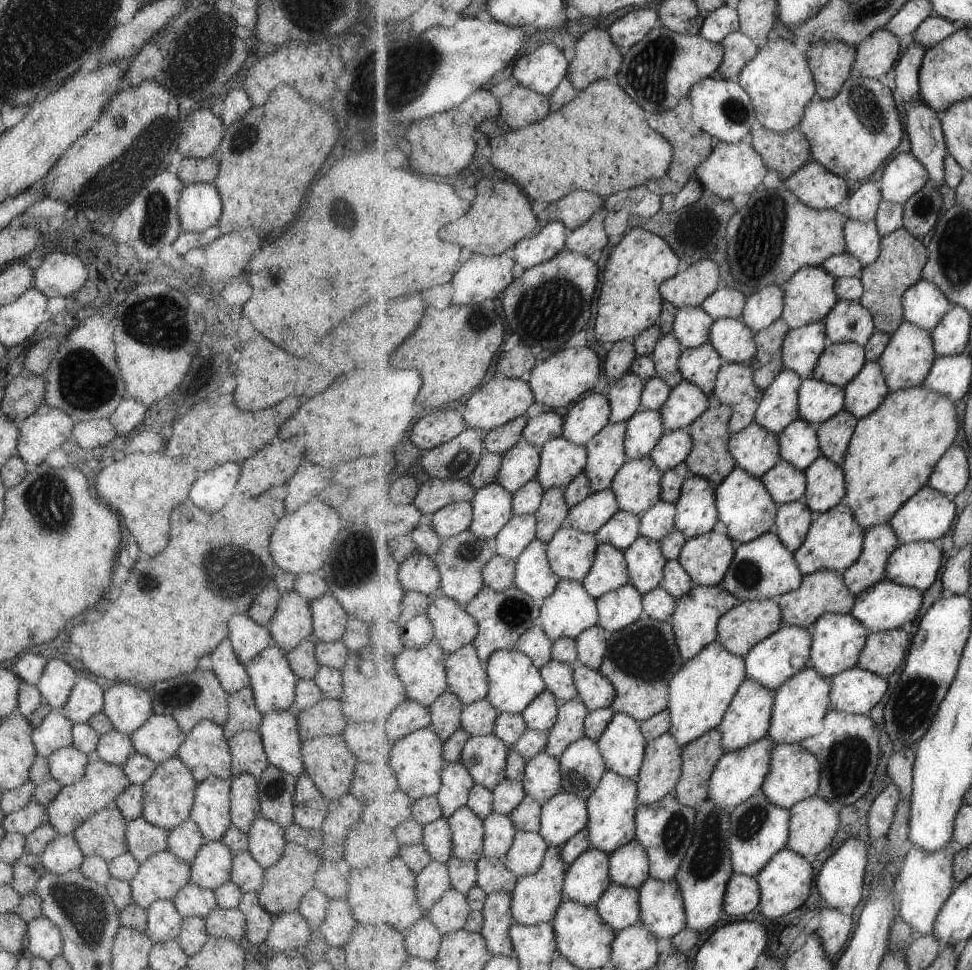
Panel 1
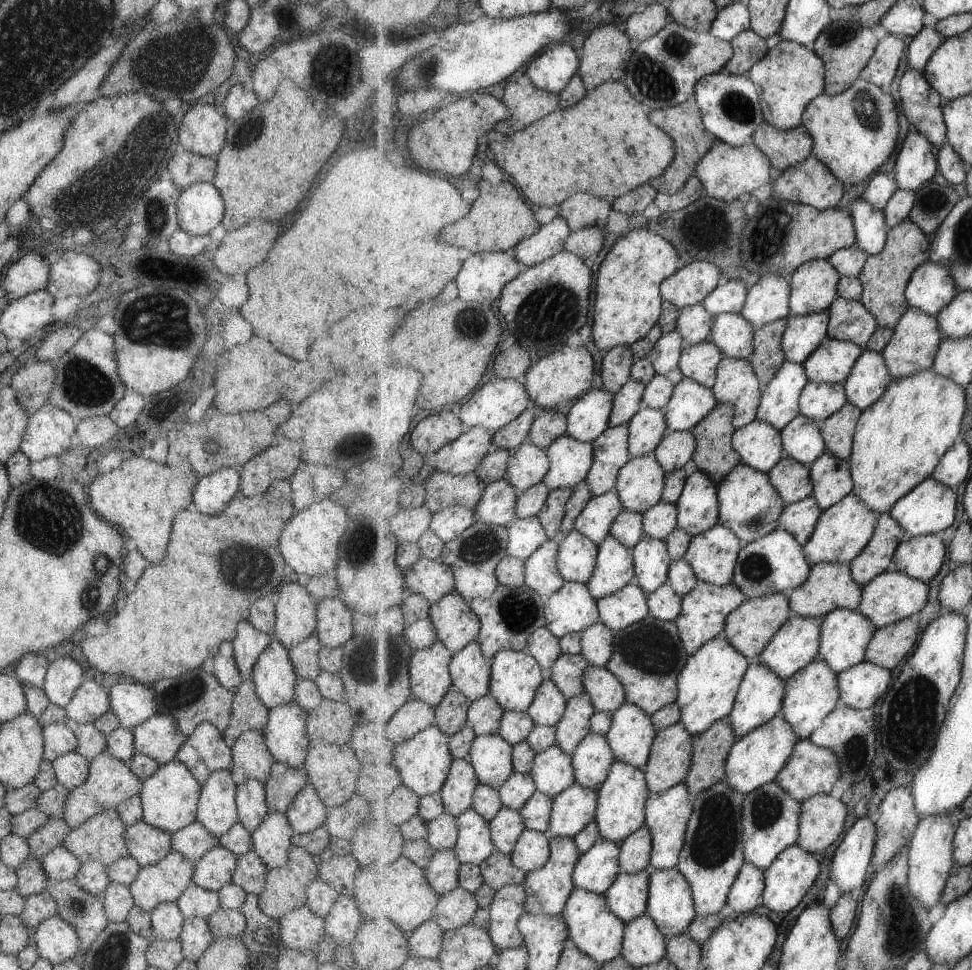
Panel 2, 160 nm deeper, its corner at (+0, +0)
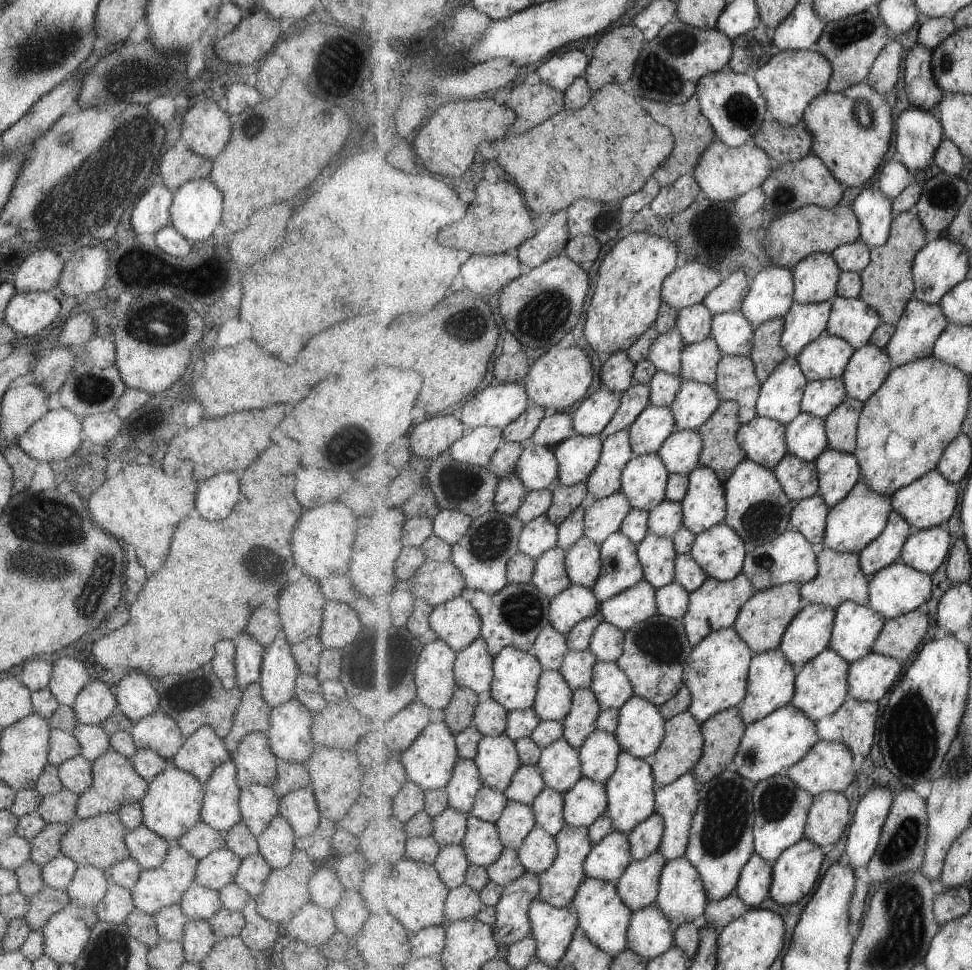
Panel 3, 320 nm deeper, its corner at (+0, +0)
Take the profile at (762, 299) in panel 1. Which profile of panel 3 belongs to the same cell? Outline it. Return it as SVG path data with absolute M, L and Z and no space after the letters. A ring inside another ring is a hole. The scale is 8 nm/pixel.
M773 262L768 267L764 267L754 276L750 285L749 294L743 301L743 314L755 324L756 329L758 329L764 322L784 318L796 301L795 290L796 278L794 277L793 270Z

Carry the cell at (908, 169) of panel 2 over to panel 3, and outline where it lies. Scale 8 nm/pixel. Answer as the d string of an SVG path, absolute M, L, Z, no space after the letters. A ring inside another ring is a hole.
M909 104L897 119L896 157L912 172L934 164L934 154L946 137L938 115L919 105Z

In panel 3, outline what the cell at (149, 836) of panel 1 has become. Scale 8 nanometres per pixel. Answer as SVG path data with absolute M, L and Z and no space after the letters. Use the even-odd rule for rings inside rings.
M142 824L126 831L123 840L129 857L137 862L141 871L157 868L163 862L170 845Z

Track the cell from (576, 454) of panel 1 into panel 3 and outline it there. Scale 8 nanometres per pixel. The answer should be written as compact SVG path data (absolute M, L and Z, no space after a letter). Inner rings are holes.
M575 435L554 449L560 462L559 484L573 486L587 482L599 464L604 439L601 435Z

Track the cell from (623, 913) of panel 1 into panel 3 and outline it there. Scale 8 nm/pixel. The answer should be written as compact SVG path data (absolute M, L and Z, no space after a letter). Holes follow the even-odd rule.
M661 851L641 860L634 860L617 883L625 904L635 912L656 904L660 878L668 860Z

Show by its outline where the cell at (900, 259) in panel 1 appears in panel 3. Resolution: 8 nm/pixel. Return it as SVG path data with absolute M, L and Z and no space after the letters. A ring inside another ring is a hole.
M914 210L896 214L889 240L881 246L872 247L872 261L860 272L862 291L860 297L879 312L883 322L896 325L903 316L905 307L914 298L916 282L912 271L913 261L920 250L928 245L930 232L924 227L920 215Z

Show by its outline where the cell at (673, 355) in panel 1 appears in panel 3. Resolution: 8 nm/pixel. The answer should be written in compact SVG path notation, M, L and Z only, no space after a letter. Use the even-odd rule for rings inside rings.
M678 328L661 333L651 346L648 359L659 371L679 376L682 369L682 350L686 342Z

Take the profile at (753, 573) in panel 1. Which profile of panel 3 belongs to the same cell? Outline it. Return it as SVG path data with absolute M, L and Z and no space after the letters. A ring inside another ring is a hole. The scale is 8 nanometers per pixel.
M789 530L775 540L750 552L746 558L743 573L751 579L757 591L764 591L789 583L803 586L820 573L820 562L812 542L809 542L809 539L801 532Z

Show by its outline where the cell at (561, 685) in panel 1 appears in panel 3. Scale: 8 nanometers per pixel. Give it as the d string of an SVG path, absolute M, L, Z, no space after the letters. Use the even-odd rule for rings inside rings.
M571 649L564 658L560 671L574 691L589 689L593 682L593 667L597 661L598 658L591 649L584 651Z

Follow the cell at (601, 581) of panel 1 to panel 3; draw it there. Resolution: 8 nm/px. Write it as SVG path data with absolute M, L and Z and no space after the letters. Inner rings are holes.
M620 530L607 538L601 548L601 576L592 589L602 603L639 584L645 569L638 555L638 544Z

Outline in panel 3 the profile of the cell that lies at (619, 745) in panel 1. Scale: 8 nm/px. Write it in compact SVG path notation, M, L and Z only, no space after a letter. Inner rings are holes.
M633 695L621 708L619 726L614 732L623 751L652 759L666 735L666 718L649 699Z

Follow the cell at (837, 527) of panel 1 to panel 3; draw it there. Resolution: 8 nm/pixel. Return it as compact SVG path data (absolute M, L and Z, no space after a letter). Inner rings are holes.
M862 478L848 497L831 509L824 545L839 552L860 554L870 542L881 536L893 511L892 496L876 493Z

